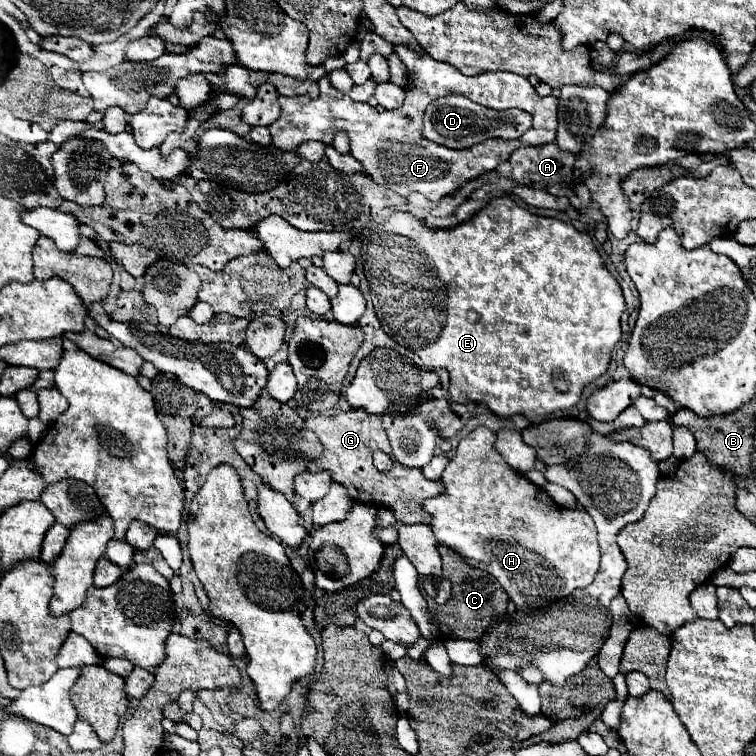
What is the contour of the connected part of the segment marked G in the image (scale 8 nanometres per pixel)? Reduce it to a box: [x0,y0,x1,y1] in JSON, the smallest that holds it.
[306,409,444,525]

